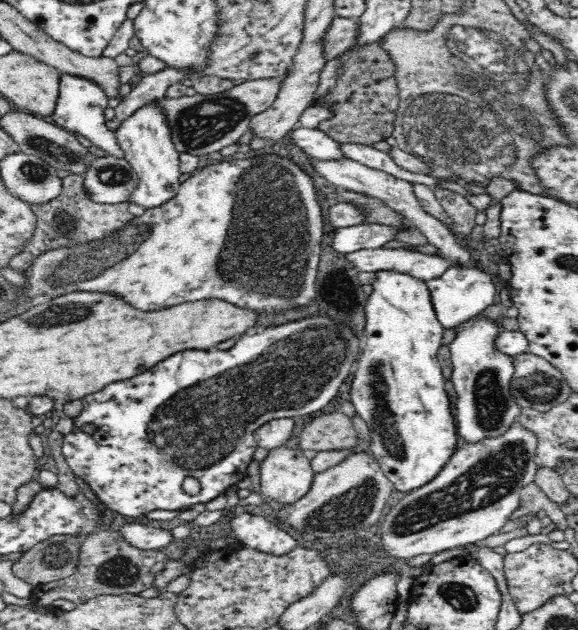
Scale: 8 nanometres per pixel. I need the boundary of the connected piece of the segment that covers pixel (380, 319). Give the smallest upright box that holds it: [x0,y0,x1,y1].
[351,270,457,493]

